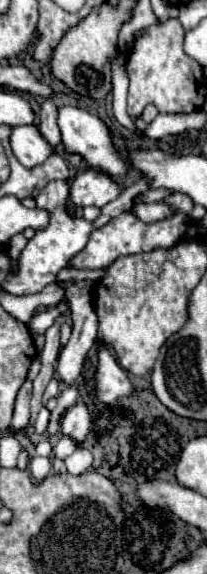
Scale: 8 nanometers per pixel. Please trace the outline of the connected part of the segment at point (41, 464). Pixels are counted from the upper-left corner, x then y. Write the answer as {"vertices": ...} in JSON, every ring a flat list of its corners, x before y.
{"vertices":[[34,457,30,461,30,473,36,477,36,481,42,481,51,473,51,462,49,458]]}

